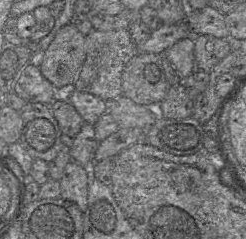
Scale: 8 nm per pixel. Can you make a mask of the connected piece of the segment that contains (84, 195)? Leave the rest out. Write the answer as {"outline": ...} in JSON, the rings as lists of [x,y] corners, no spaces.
{"outline":[[[70,161],[60,180],[60,197],[75,203],[84,213],[88,202],[88,171],[75,161]]]}

